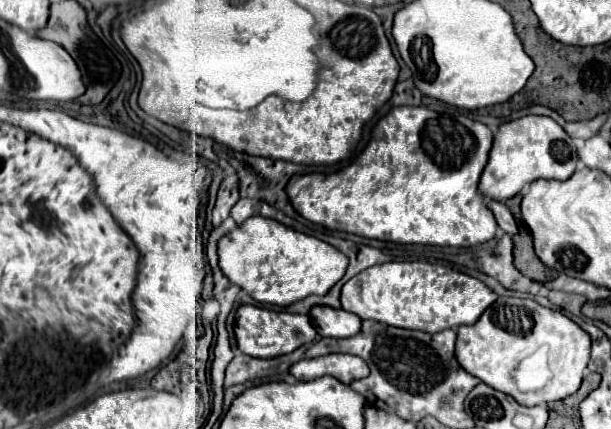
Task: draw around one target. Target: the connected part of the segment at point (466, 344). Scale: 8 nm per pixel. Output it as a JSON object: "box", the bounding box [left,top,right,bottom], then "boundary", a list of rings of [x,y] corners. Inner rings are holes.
{"box":[455,297,589,407],"boundary":[[[499,297],[483,311],[475,325],[459,327],[455,349],[455,357],[467,373],[515,397],[525,407],[573,395],[585,377],[589,353],[589,335],[567,315],[517,297]]]}

